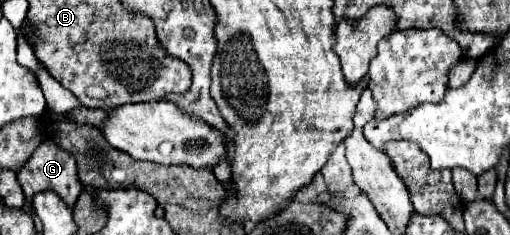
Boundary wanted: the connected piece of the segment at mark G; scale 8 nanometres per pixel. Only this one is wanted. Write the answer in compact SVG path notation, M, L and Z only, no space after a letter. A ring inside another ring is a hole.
M46 140L42 142L34 152L32 158L28 158L28 162L18 170L18 182L24 190L26 200L32 200L34 194L44 192L44 190L52 190L56 192L70 208L76 204L80 192L82 192L82 182L78 178L78 170L76 170L76 160L72 158L72 154L68 154L68 150L56 146L54 142Z

